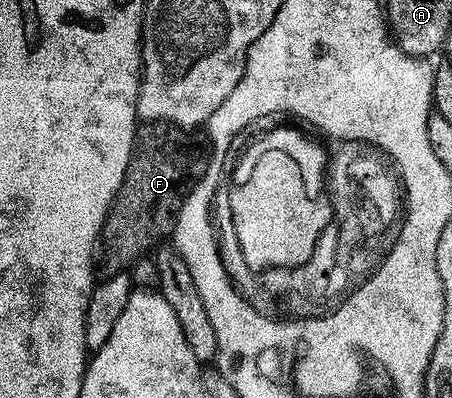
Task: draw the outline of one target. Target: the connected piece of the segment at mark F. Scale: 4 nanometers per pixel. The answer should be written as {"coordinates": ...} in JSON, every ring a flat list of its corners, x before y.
{"coordinates":[[154,124,147,130,150,131,143,138,141,135,137,139,126,169,126,178,120,184,118,195,114,197,102,226,100,254,110,261,106,266,107,275,117,274,120,267,129,267,138,258,153,251,162,240,158,238,165,234,167,237,173,231,182,205,186,202,188,187,197,182,206,170,207,147,202,147,190,135,193,133,189,129]]}

